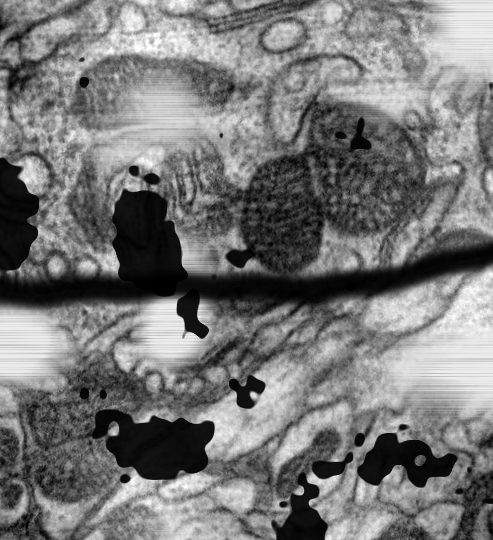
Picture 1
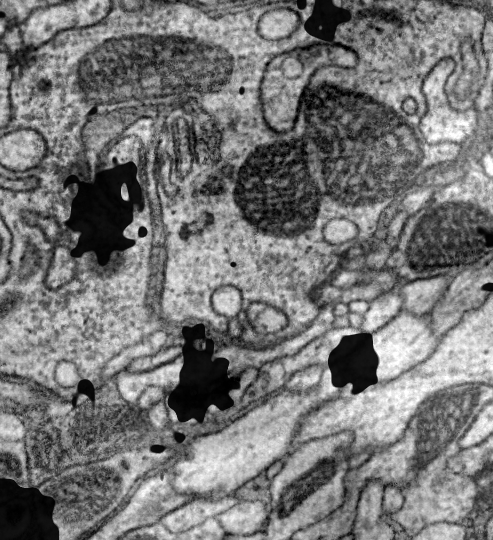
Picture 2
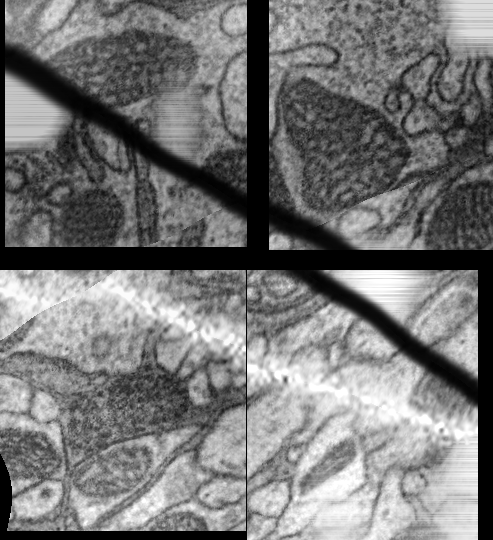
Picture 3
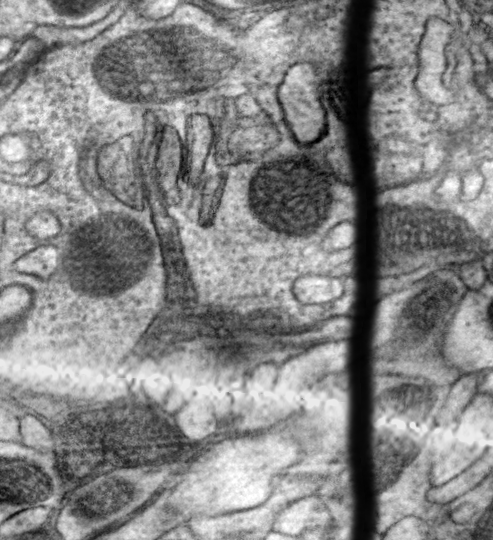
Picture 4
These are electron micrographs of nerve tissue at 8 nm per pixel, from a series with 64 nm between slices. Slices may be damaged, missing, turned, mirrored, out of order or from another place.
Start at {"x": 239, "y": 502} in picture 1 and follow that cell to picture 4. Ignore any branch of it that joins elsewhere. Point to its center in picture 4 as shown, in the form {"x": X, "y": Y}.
{"x": 307, "y": 514}

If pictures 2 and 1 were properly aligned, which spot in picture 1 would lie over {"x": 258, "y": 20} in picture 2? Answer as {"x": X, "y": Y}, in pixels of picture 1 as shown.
{"x": 259, "y": 33}

